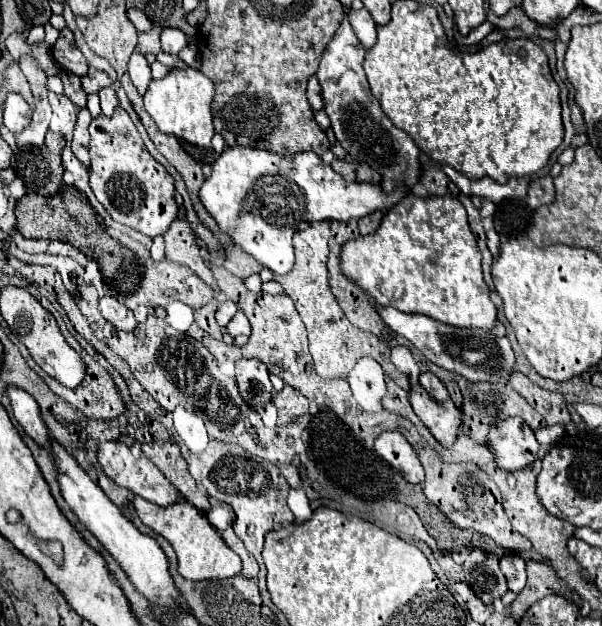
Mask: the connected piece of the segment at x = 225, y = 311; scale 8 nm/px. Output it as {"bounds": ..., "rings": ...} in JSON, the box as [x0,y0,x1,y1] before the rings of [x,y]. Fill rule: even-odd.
{"bounds":[216,300,238,326],"rings":[[[224,300],[224,302],[220,302],[218,304],[218,310],[216,310],[216,322],[218,322],[218,326],[226,326],[228,322],[230,322],[230,318],[232,318],[232,314],[236,312],[238,308],[234,306],[234,302],[230,302],[230,300]]]}

